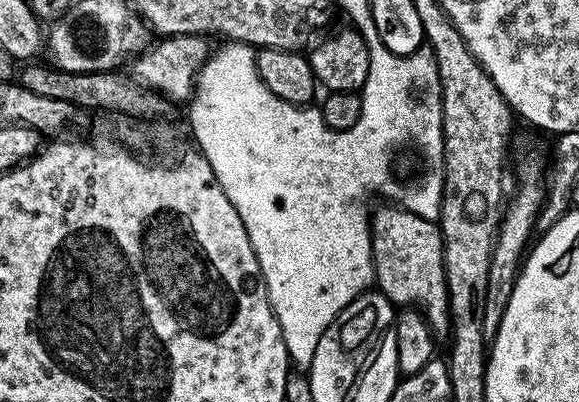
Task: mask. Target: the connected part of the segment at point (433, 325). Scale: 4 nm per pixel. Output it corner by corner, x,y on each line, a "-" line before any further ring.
383,205
371,213
374,284
392,305
421,314
436,338
446,338
451,332
451,308
443,262
443,233
436,222
395,205

